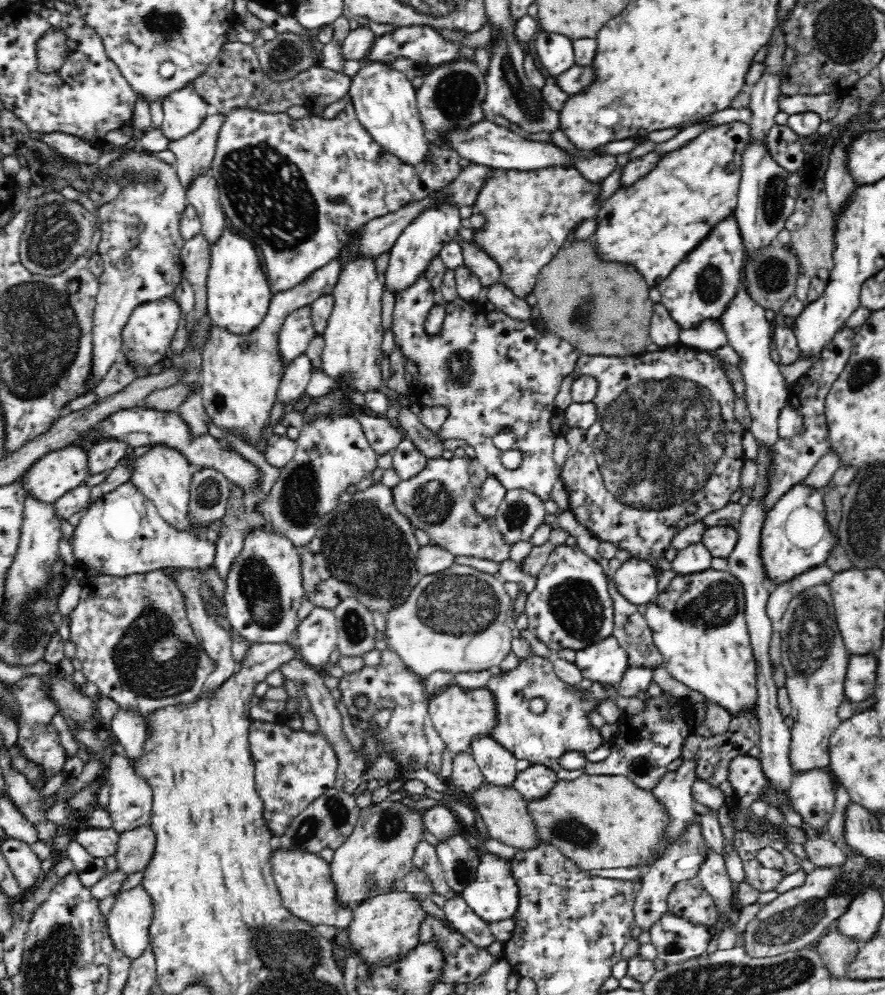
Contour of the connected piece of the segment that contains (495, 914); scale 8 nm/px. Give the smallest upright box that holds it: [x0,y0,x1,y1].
[461,853,519,924]

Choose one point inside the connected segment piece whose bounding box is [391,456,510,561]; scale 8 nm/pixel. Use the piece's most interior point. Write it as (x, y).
(438, 500)

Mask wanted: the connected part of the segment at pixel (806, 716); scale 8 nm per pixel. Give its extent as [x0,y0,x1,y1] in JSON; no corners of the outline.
[778,581,855,770]

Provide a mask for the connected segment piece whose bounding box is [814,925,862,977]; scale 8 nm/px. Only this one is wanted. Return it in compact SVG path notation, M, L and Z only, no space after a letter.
M833 925L814 947L818 948L825 962L838 977L845 977L846 966L852 962L861 945L860 937L846 934L840 927Z

